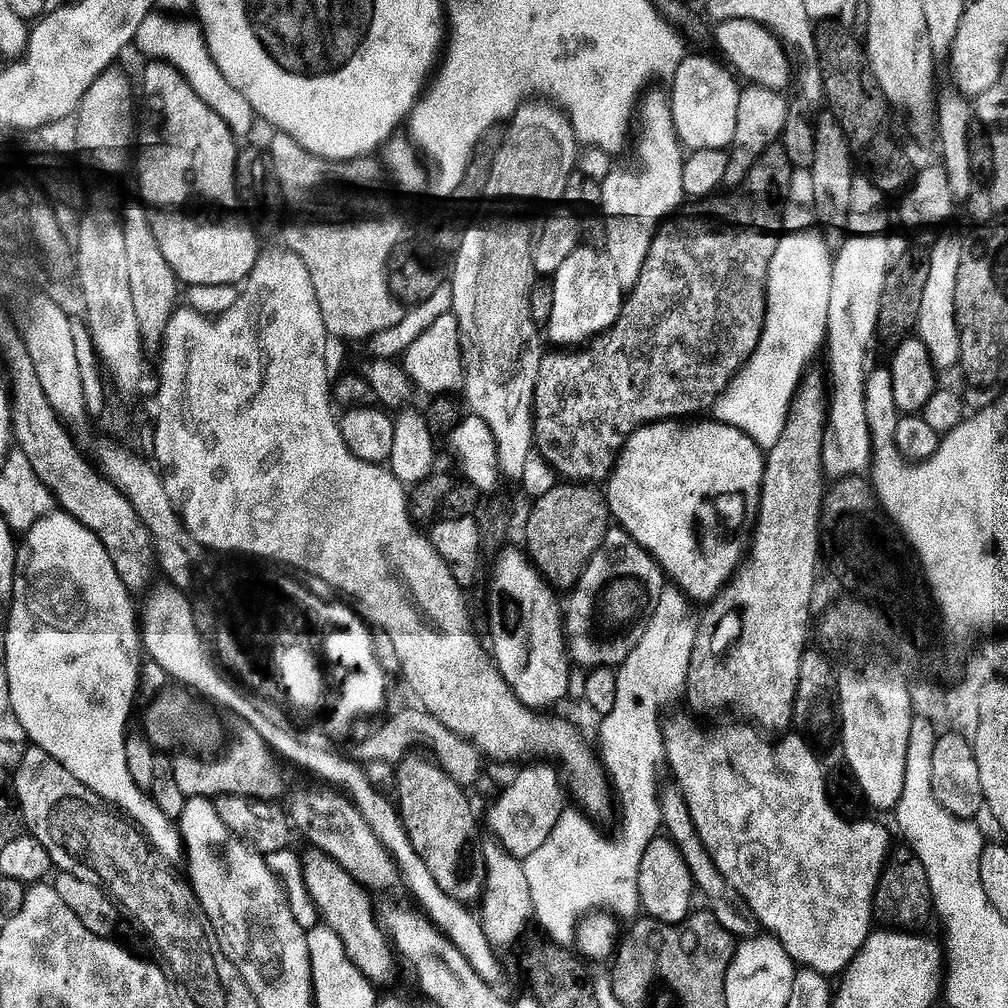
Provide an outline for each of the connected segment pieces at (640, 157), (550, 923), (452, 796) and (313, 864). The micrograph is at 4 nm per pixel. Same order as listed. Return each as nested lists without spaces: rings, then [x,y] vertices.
[[[656,92],[646,100],[647,98],[638,108],[642,128],[640,145],[636,148],[636,160],[640,165],[637,168],[620,168],[617,172],[608,172],[600,180],[599,207],[604,208],[608,215],[604,220],[602,247],[610,262],[614,262],[614,270],[618,270],[618,282],[624,290],[632,289],[638,282],[642,264],[646,262],[646,254],[657,228],[686,200],[682,188],[685,153],[676,138],[669,95]]]
[[[673,584],[665,585],[662,594],[659,595],[658,605],[654,608],[653,614],[650,616],[650,621],[647,622],[646,630],[643,631],[642,637],[638,640],[636,651],[631,656],[624,659],[624,663],[619,665],[618,675],[616,677],[617,690],[615,691],[614,706],[611,711],[605,716],[599,717],[600,723],[600,752],[598,748],[598,756],[602,761],[603,767],[606,769],[607,775],[610,777],[611,785],[614,787],[614,792],[620,795],[620,806],[624,814],[624,825],[620,828],[620,837],[617,840],[607,840],[598,829],[595,828],[593,821],[589,819],[583,811],[577,810],[575,807],[565,807],[564,811],[560,813],[558,822],[554,822],[554,830],[550,830],[550,834],[546,834],[546,842],[542,842],[542,846],[538,846],[538,850],[534,850],[534,854],[523,857],[522,863],[526,870],[526,883],[530,885],[530,898],[532,899],[532,915],[535,923],[540,923],[542,927],[548,931],[547,939],[554,944],[563,944],[565,946],[571,945],[576,939],[576,928],[581,918],[593,910],[599,909],[601,906],[607,906],[609,909],[615,910],[620,904],[620,899],[623,896],[636,896],[636,875],[638,874],[638,866],[642,854],[646,850],[648,843],[654,839],[661,831],[661,821],[659,812],[659,798],[658,798],[658,783],[656,784],[656,767],[662,764],[665,759],[664,755],[664,732],[660,728],[660,710],[662,707],[668,705],[672,700],[680,699],[687,691],[687,679],[689,672],[689,662],[692,657],[692,650],[696,645],[697,634],[700,629],[700,622],[694,614],[695,605],[691,599],[680,589]]]
[[[420,754],[405,756],[395,768],[395,799],[400,820],[414,850],[422,862],[426,862],[426,870],[430,870],[434,882],[438,882],[438,887],[446,890],[450,898],[461,902],[479,901],[484,891],[484,865],[479,859],[468,864],[464,857],[476,836],[476,812],[464,793],[467,791],[435,762]]]
[[[309,847],[303,853],[304,877],[306,890],[312,901],[316,903],[319,919],[342,938],[342,946],[346,946],[346,954],[358,970],[372,981],[373,985],[388,984],[392,980],[392,954],[394,948],[378,919],[378,912],[372,909],[373,897],[368,889],[360,885],[339,865],[334,858],[322,850]]]

